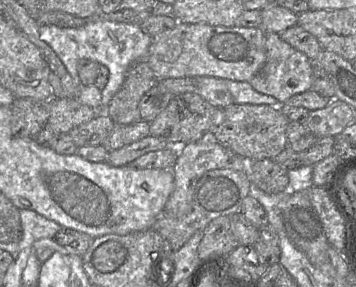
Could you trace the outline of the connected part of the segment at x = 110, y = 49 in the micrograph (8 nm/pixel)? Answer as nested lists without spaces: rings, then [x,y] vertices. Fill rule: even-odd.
[[[97,17],[89,19],[85,25],[78,28],[39,25],[39,38],[55,52],[78,88],[81,86],[78,76],[80,60],[92,60],[108,69],[108,82],[101,90],[102,109],[100,112],[105,112],[113,96],[122,87],[130,66],[139,60],[146,59],[152,39],[138,25],[113,22]]]

